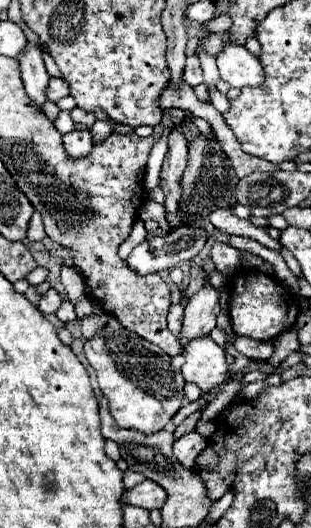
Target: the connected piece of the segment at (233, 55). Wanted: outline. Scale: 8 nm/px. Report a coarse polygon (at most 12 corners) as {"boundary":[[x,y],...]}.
{"boundary":[[225,44],[221,78],[233,88],[265,82],[265,70],[245,46]]}

